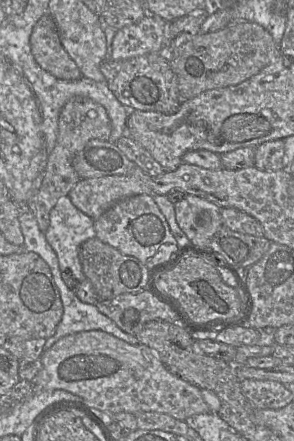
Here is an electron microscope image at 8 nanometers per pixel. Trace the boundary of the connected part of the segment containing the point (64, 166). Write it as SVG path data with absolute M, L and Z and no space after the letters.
M74 97L62 108L58 120L56 145L48 155L40 189L32 196L33 214L43 233L46 233L49 227L50 212L59 198L68 196L71 189L80 181L80 177L72 165L74 156L92 139L108 141L111 129L111 121L105 108L89 98Z

